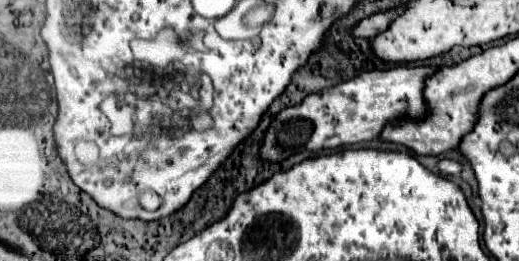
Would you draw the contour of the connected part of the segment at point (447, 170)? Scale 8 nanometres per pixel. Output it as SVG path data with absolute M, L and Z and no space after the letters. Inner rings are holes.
M439 160L437 168L439 168L441 176L457 176L461 172L461 164L453 162L453 160Z

